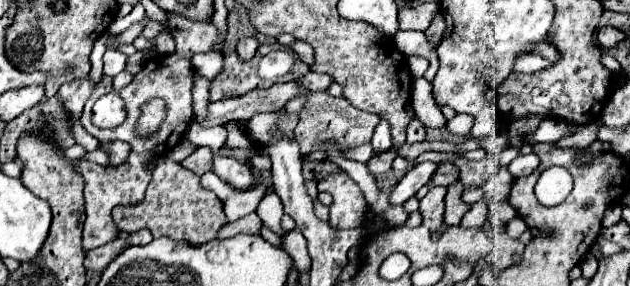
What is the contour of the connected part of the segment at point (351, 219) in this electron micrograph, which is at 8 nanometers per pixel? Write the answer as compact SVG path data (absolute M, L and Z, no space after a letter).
M330 175L326 181L318 181L318 191L328 191L334 197L334 203L330 205L330 225L336 229L352 229L352 227L362 227L366 221L366 211L368 203L364 199L364 193L352 181L348 175Z

